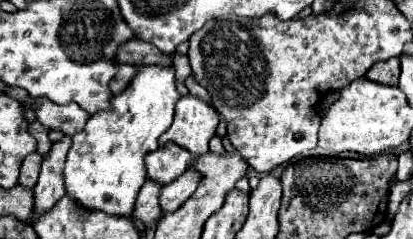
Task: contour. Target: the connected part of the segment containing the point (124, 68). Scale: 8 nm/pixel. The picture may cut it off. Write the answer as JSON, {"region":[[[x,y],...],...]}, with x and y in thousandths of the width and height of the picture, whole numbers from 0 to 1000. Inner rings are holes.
{"region":[[[288,272],[288,297],[283,297],[283,314],[274,322],[274,339],[264,356],[269,389],[288,397],[298,372],[308,372],[308,356],[322,331],[322,314],[327,314],[327,280],[317,280],[317,272]]]}

